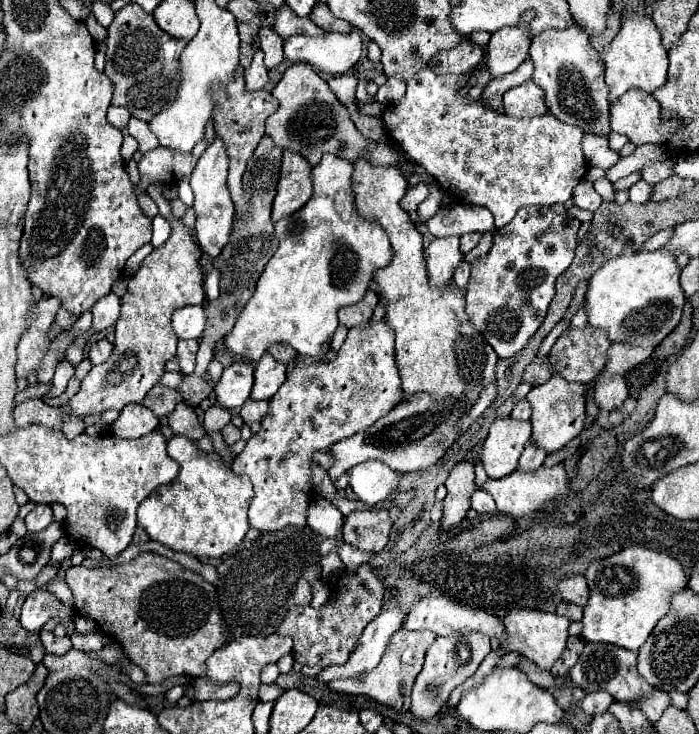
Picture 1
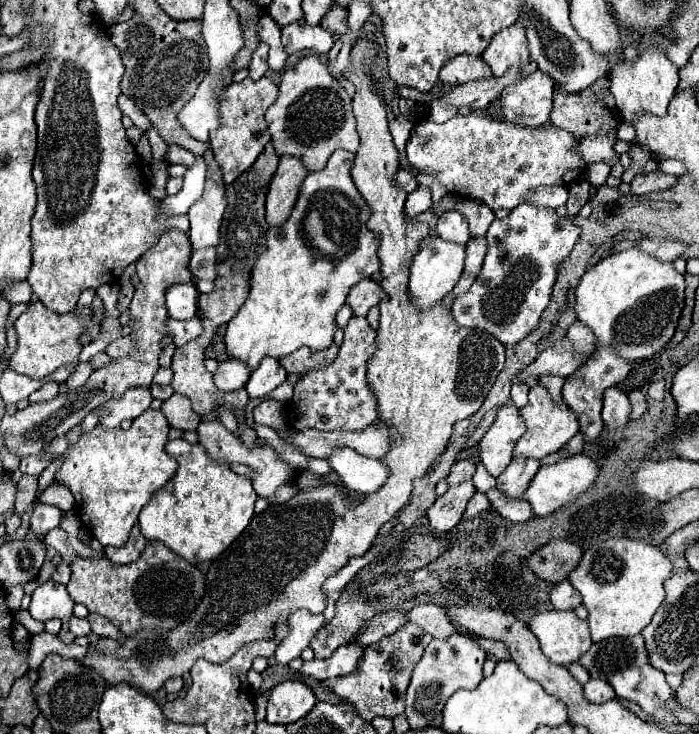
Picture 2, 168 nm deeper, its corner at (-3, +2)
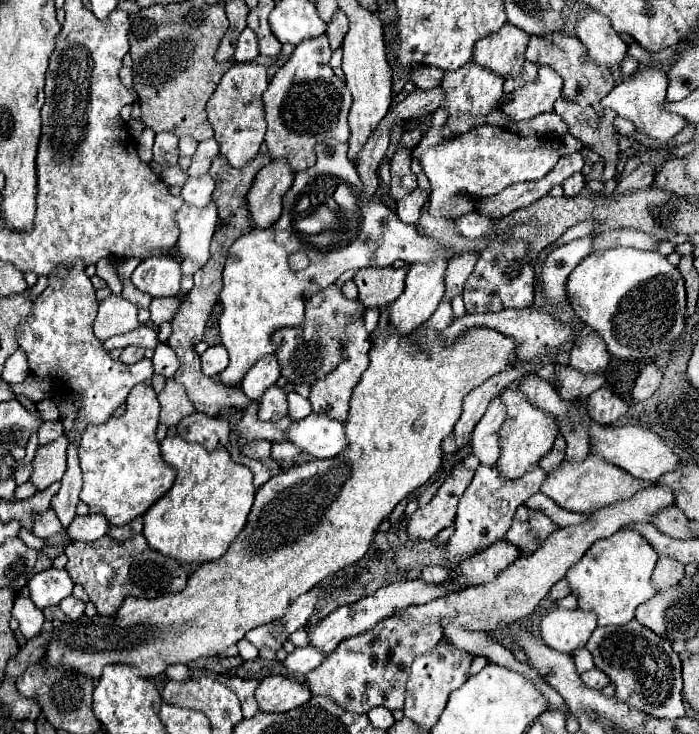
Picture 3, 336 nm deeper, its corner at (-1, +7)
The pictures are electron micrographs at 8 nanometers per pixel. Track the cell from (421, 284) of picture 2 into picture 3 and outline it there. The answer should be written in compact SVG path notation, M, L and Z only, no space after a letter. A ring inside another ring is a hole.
M438 257L432 263L414 263L414 265L410 265L410 271L406 275L404 293L394 303L390 303L388 309L386 309L390 323L398 329L398 333L412 333L412 331L416 331L438 309L438 305L440 305L440 301L444 297L446 263L448 263L446 259Z

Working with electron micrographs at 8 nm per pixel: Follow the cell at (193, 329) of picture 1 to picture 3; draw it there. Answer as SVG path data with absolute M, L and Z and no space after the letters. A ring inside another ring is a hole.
M148 257L132 273L132 283L152 297L176 297L180 279L180 261L174 257Z

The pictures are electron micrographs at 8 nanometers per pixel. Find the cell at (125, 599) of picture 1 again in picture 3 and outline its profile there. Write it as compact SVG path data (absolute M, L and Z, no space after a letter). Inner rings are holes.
M142 533L126 541L116 541L110 535L104 535L94 543L70 541L64 553L68 557L66 571L74 583L84 587L100 615L114 615L128 595L154 599L156 595L182 591L188 581L188 573L174 559L152 551Z

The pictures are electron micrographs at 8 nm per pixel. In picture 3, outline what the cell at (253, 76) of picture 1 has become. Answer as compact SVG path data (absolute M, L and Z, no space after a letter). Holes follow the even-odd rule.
M246 27L242 31L242 35L238 37L238 43L236 43L236 53L234 53L234 59L236 61L242 61L242 63L248 63L252 61L254 57L258 57L258 41L256 41L256 35L250 27Z

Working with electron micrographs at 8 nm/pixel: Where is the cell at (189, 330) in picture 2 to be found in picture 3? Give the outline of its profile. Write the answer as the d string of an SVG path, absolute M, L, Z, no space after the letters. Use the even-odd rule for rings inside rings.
M162 297L162 299L152 299L152 321L156 325L170 321L176 315L176 309L180 307L180 301L176 297Z

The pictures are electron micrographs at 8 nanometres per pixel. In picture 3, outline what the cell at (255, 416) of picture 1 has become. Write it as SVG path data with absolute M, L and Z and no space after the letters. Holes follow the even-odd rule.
M272 385L260 399L260 409L258 417L262 421L278 421L288 415L288 401L286 401L286 391Z

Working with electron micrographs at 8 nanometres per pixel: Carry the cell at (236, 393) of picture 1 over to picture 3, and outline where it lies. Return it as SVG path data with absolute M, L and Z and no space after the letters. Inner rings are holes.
M222 343L212 345L202 353L202 371L208 377L216 377L226 367L228 367L228 351L226 351L226 347Z

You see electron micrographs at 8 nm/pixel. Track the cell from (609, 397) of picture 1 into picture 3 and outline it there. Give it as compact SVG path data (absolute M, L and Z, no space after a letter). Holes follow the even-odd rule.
M608 387L594 391L586 399L586 407L588 407L590 417L600 425L616 423L628 411L628 405L618 395L614 395Z

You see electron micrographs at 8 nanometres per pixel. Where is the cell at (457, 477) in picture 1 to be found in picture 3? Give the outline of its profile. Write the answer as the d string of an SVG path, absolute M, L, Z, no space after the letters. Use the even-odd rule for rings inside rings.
M456 463L446 483L440 485L438 493L430 503L424 507L418 507L408 519L406 519L406 533L410 539L434 539L438 531L454 523L456 517L456 505L464 493L464 489L470 485L474 473L466 469L462 463Z

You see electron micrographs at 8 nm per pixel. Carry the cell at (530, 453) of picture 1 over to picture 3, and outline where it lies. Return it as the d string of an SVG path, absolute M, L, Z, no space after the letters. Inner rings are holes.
M480 465L476 469L476 475L472 479L472 483L468 485L468 489L464 491L460 503L458 503L458 511L456 511L456 521L454 521L454 533L450 535L448 543L446 543L446 555L450 555L452 559L466 559L486 547L490 547L494 541L504 539L506 531L510 529L512 517L516 513L516 509L534 493L540 491L542 483L546 479L546 473L536 465L532 467L526 475L522 475L520 479L498 479L498 471L496 467L488 467L488 465Z

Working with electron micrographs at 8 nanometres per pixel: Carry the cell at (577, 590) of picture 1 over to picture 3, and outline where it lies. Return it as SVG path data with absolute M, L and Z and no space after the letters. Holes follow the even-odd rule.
M520 505L506 539L510 543L518 543L518 547L524 551L522 555L530 555L552 531L556 531L556 525L546 515L542 515L542 511L530 511Z

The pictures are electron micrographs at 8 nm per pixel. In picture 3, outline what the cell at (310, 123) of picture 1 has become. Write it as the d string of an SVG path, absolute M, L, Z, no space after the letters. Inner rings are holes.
M326 33L314 39L304 39L296 45L290 59L278 69L278 75L272 77L268 91L262 95L268 123L268 153L272 159L286 159L294 171L314 165L314 145L324 137L336 137L342 143L350 137L346 117L352 97L346 83L330 69L330 55L332 49Z

